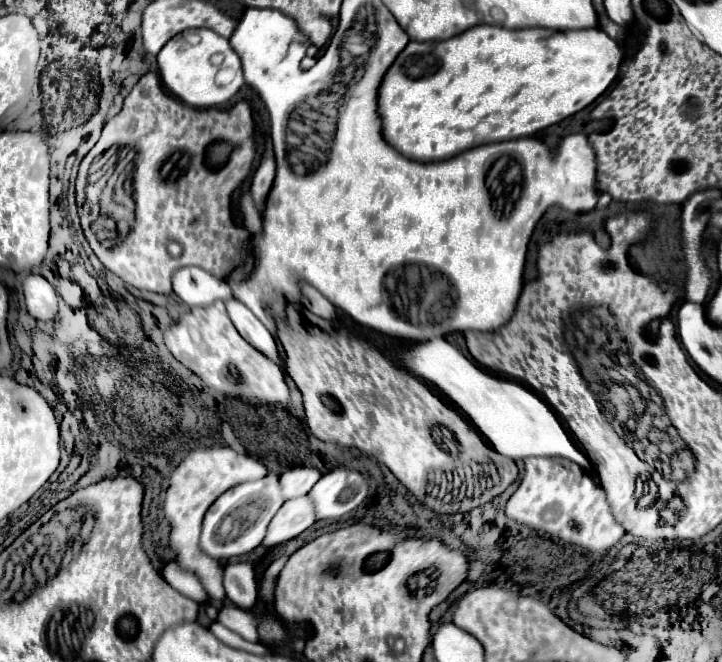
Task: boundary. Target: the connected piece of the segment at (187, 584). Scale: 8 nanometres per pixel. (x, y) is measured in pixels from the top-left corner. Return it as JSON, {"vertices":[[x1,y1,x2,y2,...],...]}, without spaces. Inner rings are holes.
{"vertices":[[169,562,169,564,163,568,163,578,165,578,177,592,181,592,183,596,187,596,187,598,191,598,191,600,195,600,195,602,201,602,201,604,207,602,207,592,201,588,201,584,199,584,199,580,195,578,195,574,183,572,183,570,179,570,175,564]]}

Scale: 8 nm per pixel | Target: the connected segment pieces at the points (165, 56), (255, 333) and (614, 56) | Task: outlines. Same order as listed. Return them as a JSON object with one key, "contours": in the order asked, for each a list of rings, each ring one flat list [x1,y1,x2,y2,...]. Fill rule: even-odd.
{"contours":[[[207,28,181,32,175,38,171,38,159,52,157,62,161,80,169,88,169,92,195,108,211,108,225,104,243,86,239,56,235,54,227,38],[193,38,197,38,197,44,193,42]],[[227,300,225,302,227,312,231,322,235,324,237,332,257,350,261,350,263,354,267,354,271,360,277,362,277,342,273,340,273,336,269,334,269,330,255,318,255,314,239,300]],[[481,24,443,42,411,42,383,76,377,94,381,134,399,154,417,162,447,160,479,144,531,136,583,110,615,80,623,58,621,46,601,28,507,30]]]}

